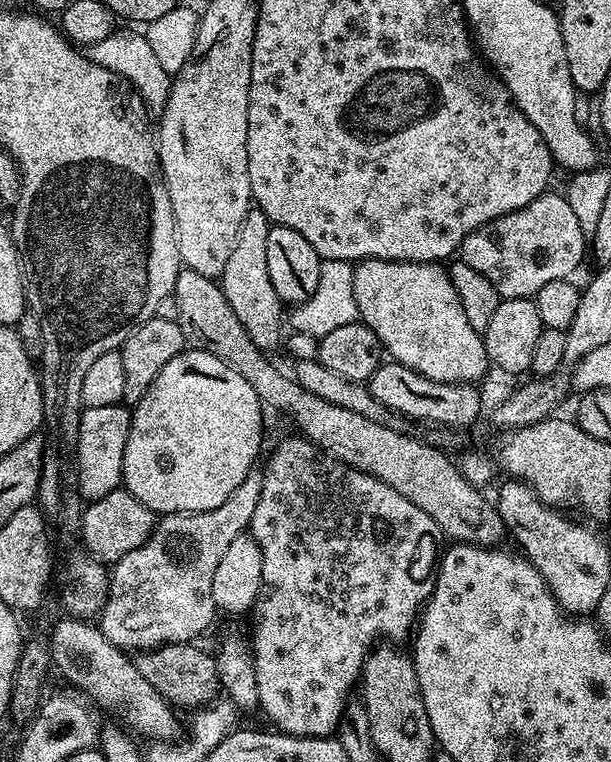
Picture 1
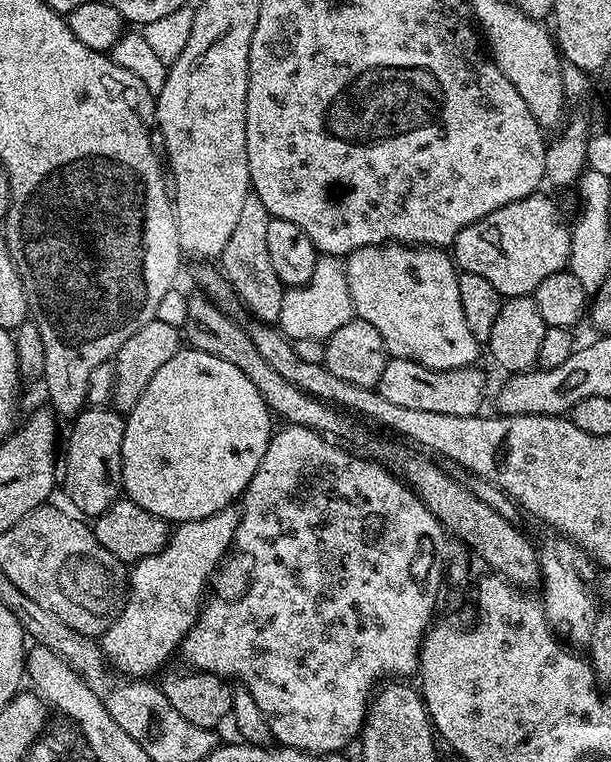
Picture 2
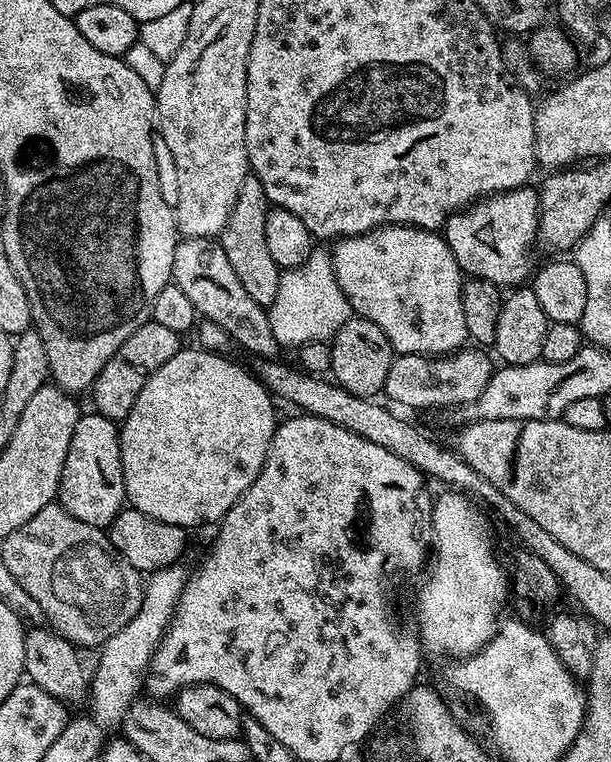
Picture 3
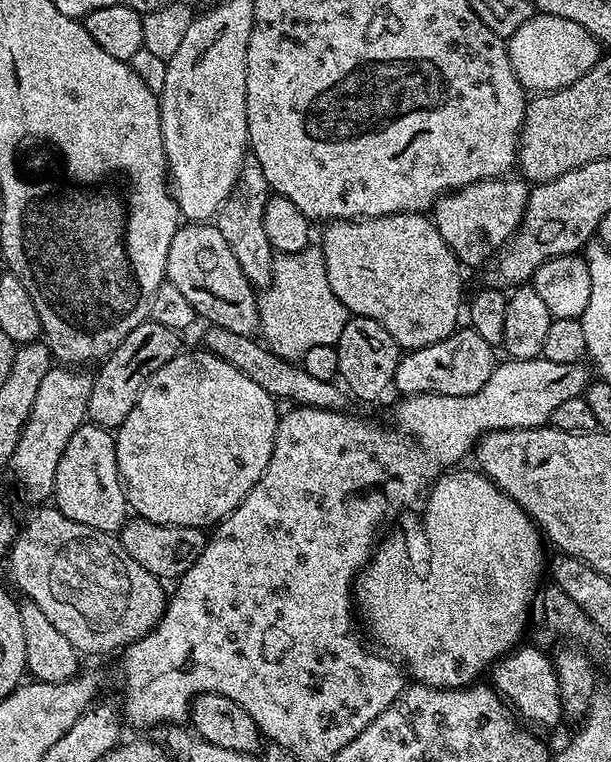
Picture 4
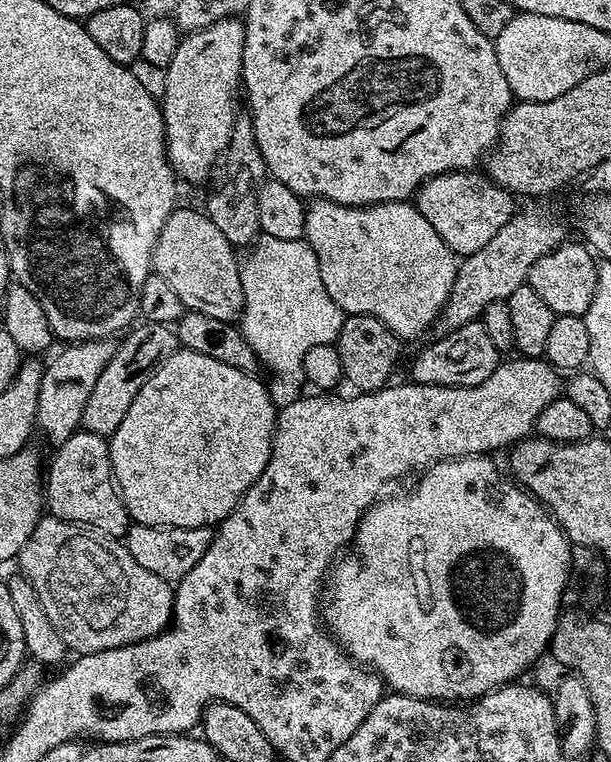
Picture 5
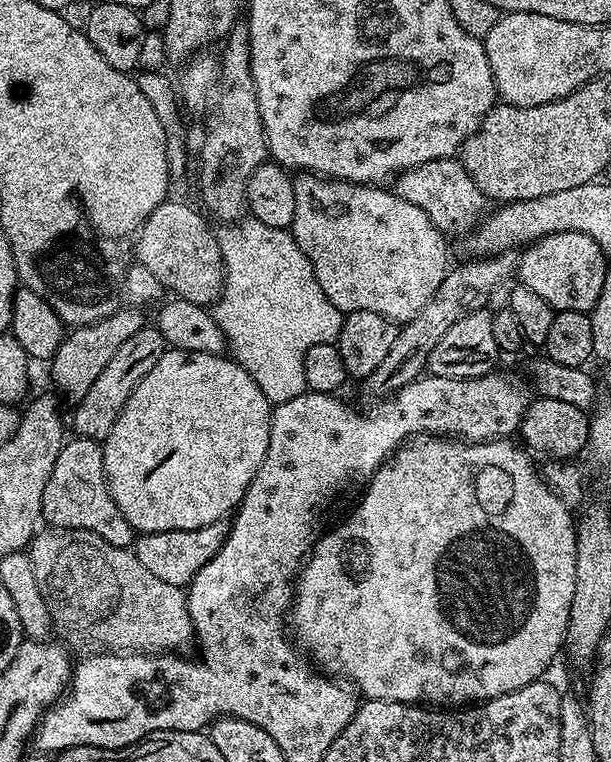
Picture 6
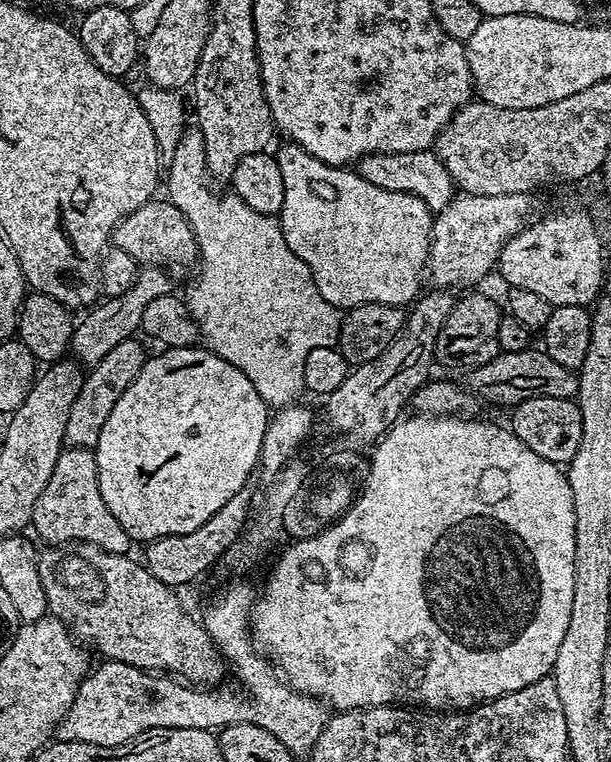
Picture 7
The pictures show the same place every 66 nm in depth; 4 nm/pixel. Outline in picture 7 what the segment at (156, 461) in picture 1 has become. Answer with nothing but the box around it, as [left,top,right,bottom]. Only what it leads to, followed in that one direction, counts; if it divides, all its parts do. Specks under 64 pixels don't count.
[94,347,269,542]

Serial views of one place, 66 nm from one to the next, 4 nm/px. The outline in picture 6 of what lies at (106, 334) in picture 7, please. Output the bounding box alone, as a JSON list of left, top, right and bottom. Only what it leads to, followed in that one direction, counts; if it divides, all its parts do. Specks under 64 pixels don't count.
[50,306,145,402]

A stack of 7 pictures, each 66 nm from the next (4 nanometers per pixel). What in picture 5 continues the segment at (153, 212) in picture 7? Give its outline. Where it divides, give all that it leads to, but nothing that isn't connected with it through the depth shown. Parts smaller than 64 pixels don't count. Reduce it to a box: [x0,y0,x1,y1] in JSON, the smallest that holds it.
[152,206,244,322]

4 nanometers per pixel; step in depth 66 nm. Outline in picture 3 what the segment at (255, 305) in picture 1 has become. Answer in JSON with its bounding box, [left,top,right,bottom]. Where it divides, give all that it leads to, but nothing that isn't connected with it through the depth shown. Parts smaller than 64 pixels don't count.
[218,175,282,306]

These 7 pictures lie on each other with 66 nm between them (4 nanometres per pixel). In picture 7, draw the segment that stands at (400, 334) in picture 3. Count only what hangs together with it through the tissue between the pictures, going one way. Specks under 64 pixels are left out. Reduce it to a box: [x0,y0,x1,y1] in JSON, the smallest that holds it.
[274,142,434,310]

